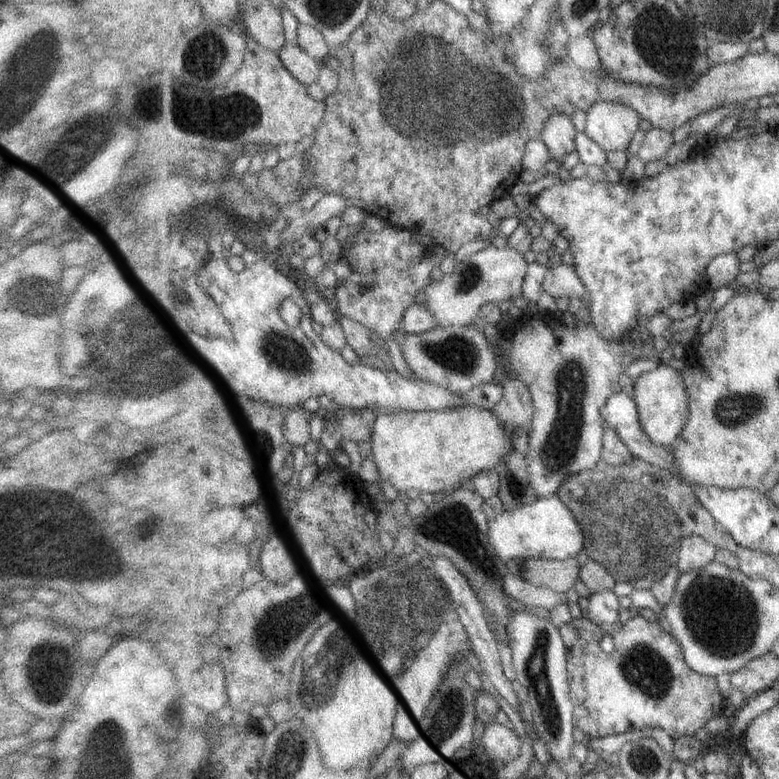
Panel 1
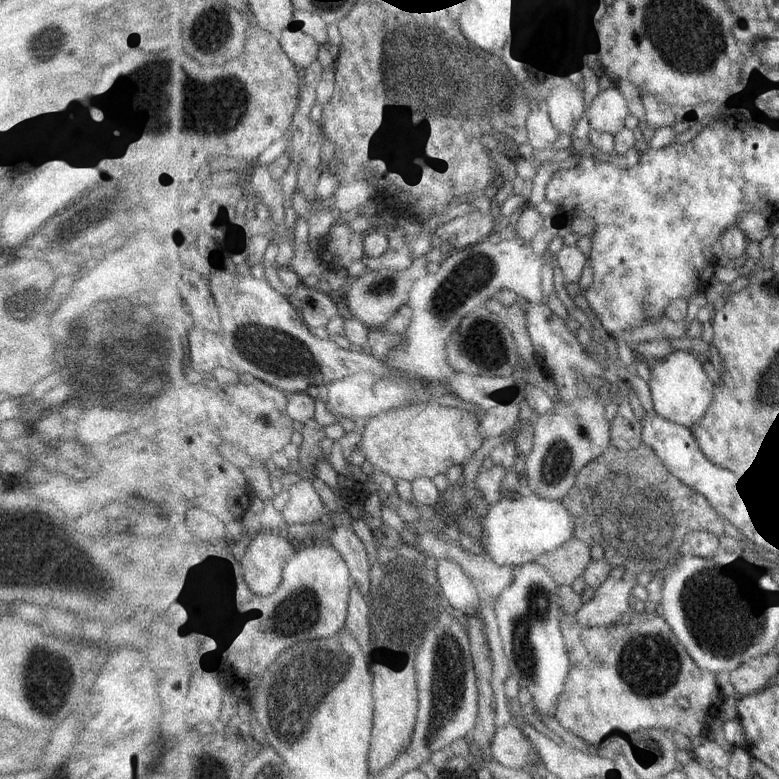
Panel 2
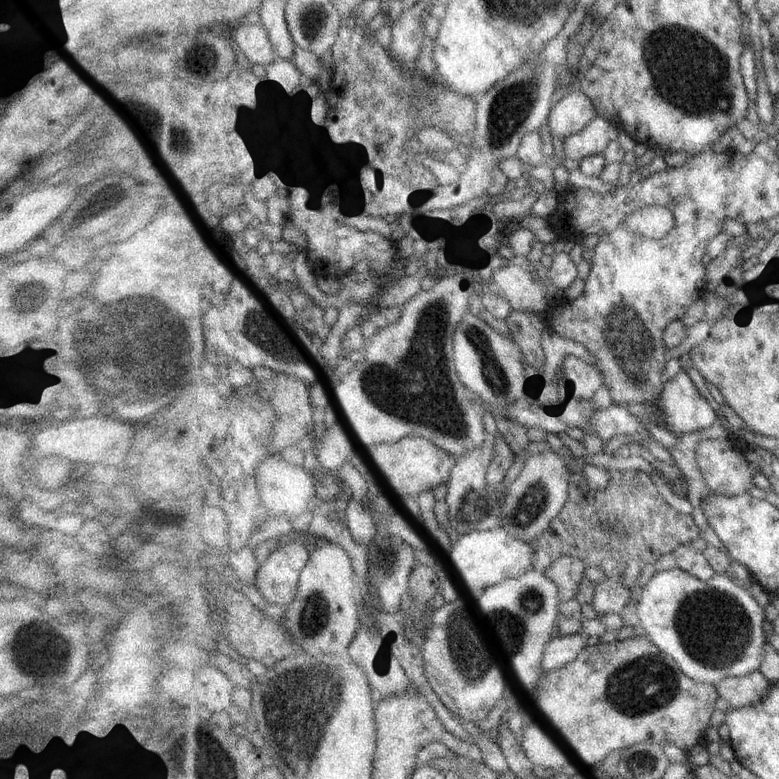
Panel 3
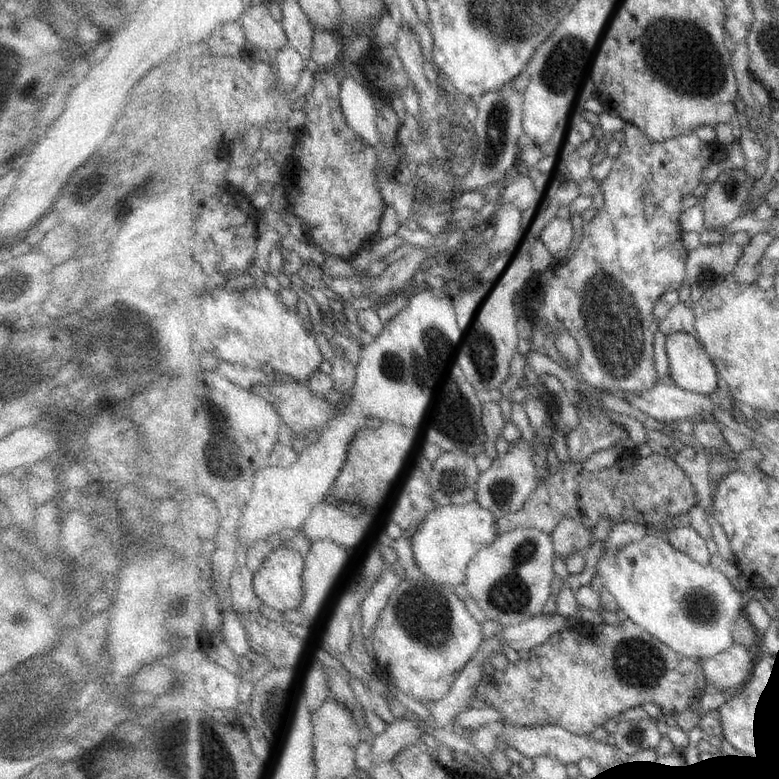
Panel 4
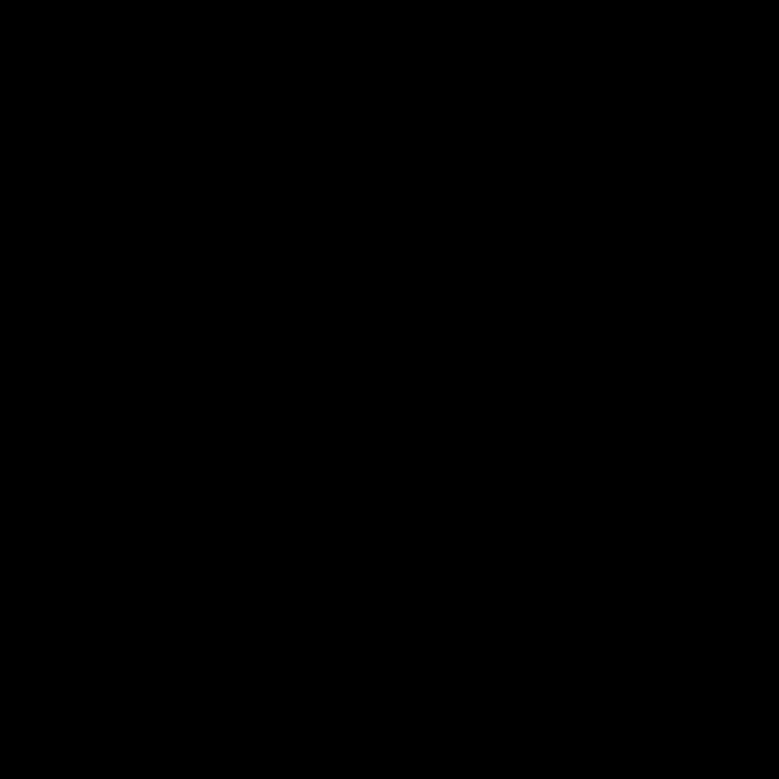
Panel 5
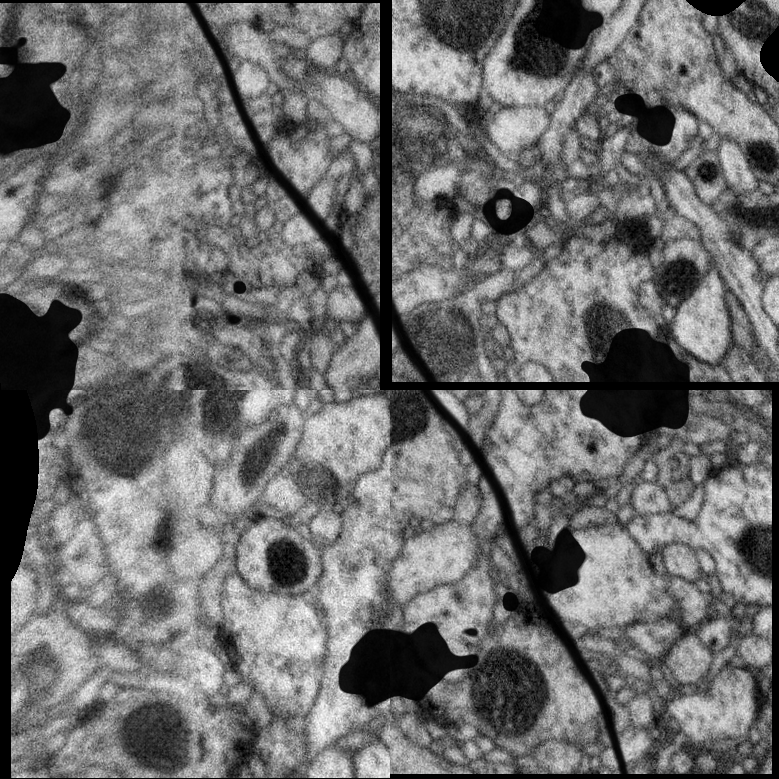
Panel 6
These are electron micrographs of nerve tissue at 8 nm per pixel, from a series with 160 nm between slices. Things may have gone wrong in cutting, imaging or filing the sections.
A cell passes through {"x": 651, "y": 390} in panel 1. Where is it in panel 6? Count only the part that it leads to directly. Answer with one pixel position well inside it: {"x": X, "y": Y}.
{"x": 702, "y": 325}

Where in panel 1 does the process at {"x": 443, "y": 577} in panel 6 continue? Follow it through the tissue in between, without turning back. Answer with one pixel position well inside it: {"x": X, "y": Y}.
{"x": 547, "y": 529}

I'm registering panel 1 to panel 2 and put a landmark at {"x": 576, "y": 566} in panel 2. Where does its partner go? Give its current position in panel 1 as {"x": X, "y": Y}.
{"x": 565, "y": 573}

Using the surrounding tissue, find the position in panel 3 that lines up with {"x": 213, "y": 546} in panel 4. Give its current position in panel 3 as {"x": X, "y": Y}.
{"x": 213, "y": 545}

